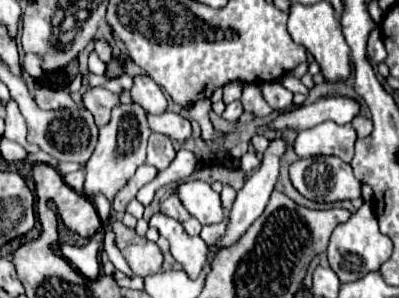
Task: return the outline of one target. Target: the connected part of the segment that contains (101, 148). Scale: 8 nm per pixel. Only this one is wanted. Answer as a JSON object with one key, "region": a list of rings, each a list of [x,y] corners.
{"region":[[[120,103],[116,111],[112,111],[112,119],[104,127],[100,127],[96,151],[92,153],[86,165],[84,195],[94,197],[96,193],[104,193],[108,199],[112,199],[134,175],[134,171],[146,161],[148,137],[150,137],[150,127],[146,111],[138,103]]]}

